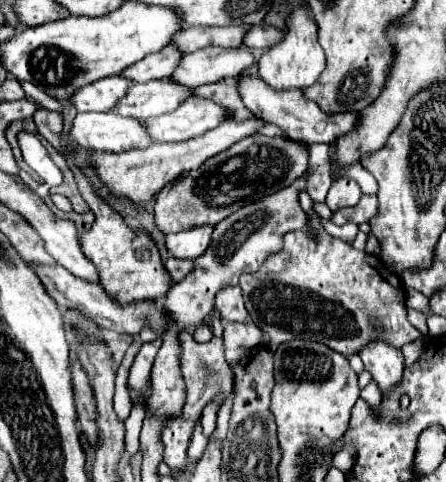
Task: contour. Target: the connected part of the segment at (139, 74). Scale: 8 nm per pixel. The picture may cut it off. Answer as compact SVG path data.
M167 45L161 51L133 63L133 67L121 71L121 77L133 83L147 83L149 79L165 79L175 71L179 59L181 59L181 51L177 47Z

